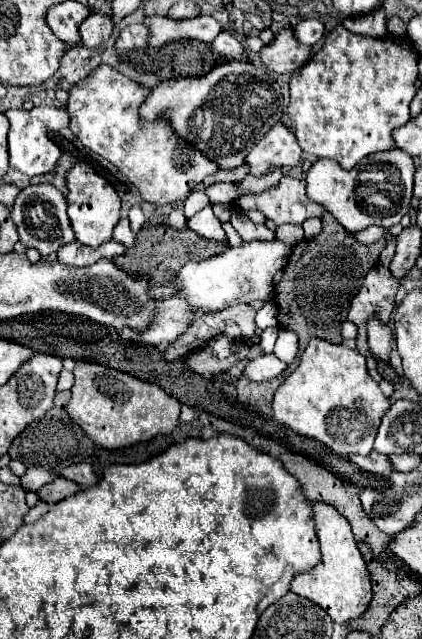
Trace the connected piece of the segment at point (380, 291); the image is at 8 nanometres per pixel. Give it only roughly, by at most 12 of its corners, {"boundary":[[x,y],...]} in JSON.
{"boundary":[[383,265],[371,269],[347,319],[359,327],[357,351],[379,383],[367,347],[367,317],[389,321],[399,283]]}

